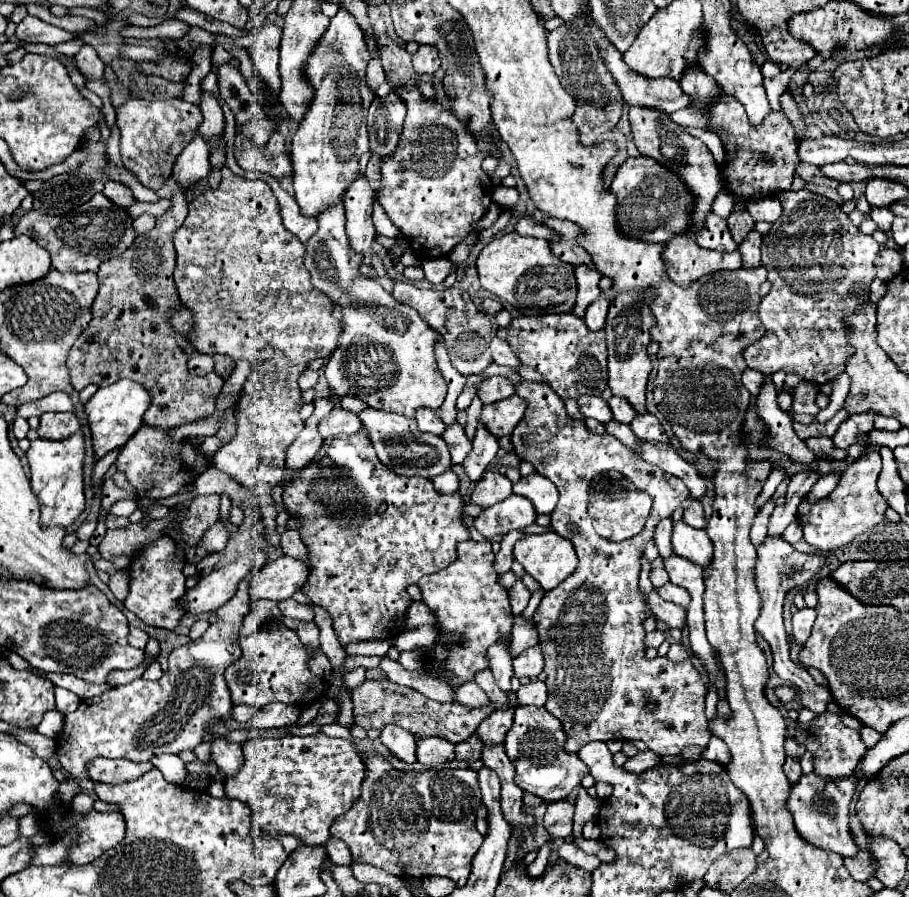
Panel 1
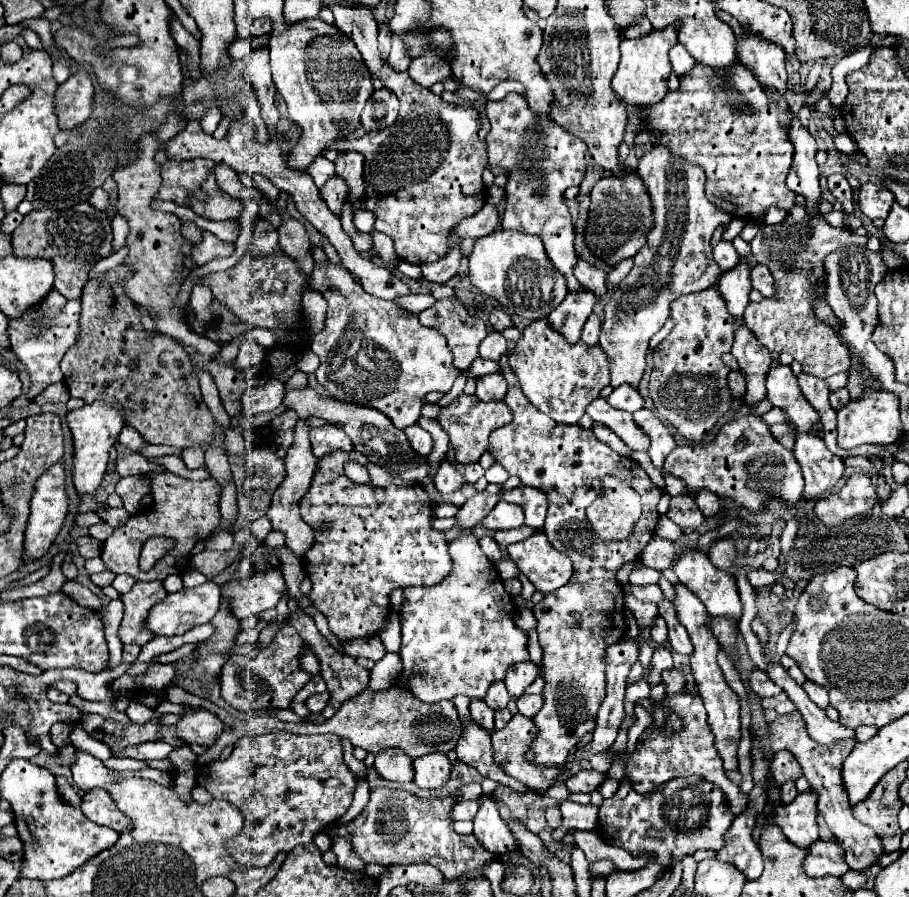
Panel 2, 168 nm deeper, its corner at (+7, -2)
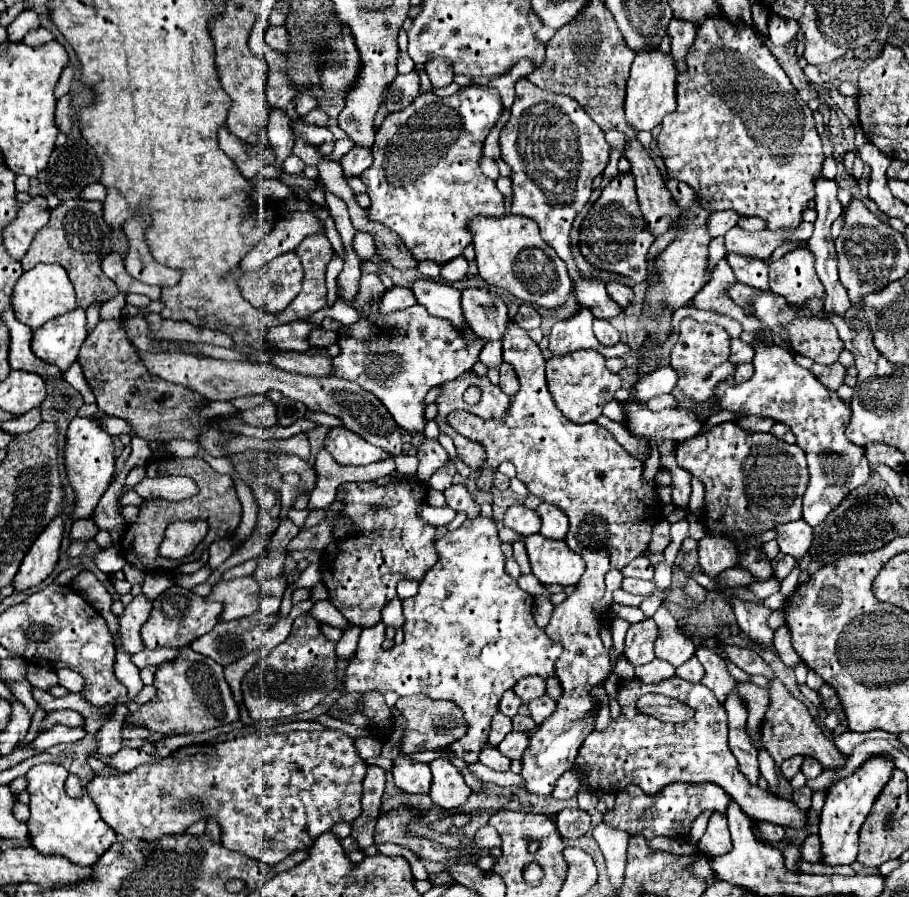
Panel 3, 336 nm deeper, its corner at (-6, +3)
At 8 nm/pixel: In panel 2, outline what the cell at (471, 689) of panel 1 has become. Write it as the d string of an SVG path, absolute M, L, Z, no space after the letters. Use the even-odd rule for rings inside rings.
M484 700L470 702L470 716L478 726L486 728L488 732L494 732L494 712L486 706Z

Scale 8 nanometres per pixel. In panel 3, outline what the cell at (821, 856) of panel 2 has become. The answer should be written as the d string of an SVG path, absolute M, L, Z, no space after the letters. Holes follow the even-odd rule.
M809 835L803 845L801 845L801 855L807 863L819 863L823 861L823 853L821 853L821 841L819 835Z

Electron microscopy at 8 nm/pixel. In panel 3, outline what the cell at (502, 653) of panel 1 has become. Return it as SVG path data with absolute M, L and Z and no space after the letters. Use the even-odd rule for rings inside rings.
M509 689L509 691L505 691L505 695L503 695L501 703L499 703L499 711L503 711L503 715L507 715L507 717L513 717L517 713L519 705L521 705L519 695L515 695L515 691Z

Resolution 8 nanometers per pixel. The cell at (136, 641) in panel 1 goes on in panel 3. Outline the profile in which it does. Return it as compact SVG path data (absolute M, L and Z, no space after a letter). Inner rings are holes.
M159 647L159 649L143 649L131 657L131 661L141 669L147 665L161 665L167 661L173 661L179 657L181 649L179 647Z

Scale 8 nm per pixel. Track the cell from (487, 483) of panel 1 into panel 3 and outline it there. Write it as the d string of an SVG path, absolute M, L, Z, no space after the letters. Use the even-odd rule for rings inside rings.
M477 515L467 519L459 529L447 533L439 539L439 555L447 559L443 567L435 567L423 577L419 593L403 601L405 605L405 639L389 651L383 651L386 626L383 622L361 631L357 651L347 665L343 679L343 693L365 693L365 691L395 691L401 693L427 693L431 699L451 699L455 701L469 725L463 739L455 741L451 749L457 757L467 763L475 763L481 747L487 743L491 715L499 709L499 699L507 689L511 689L521 677L555 675L555 661L561 655L561 647L551 643L543 629L535 625L531 615L531 595L523 591L515 579L505 573L505 557L501 553L501 541L497 535L497 521L493 517Z

